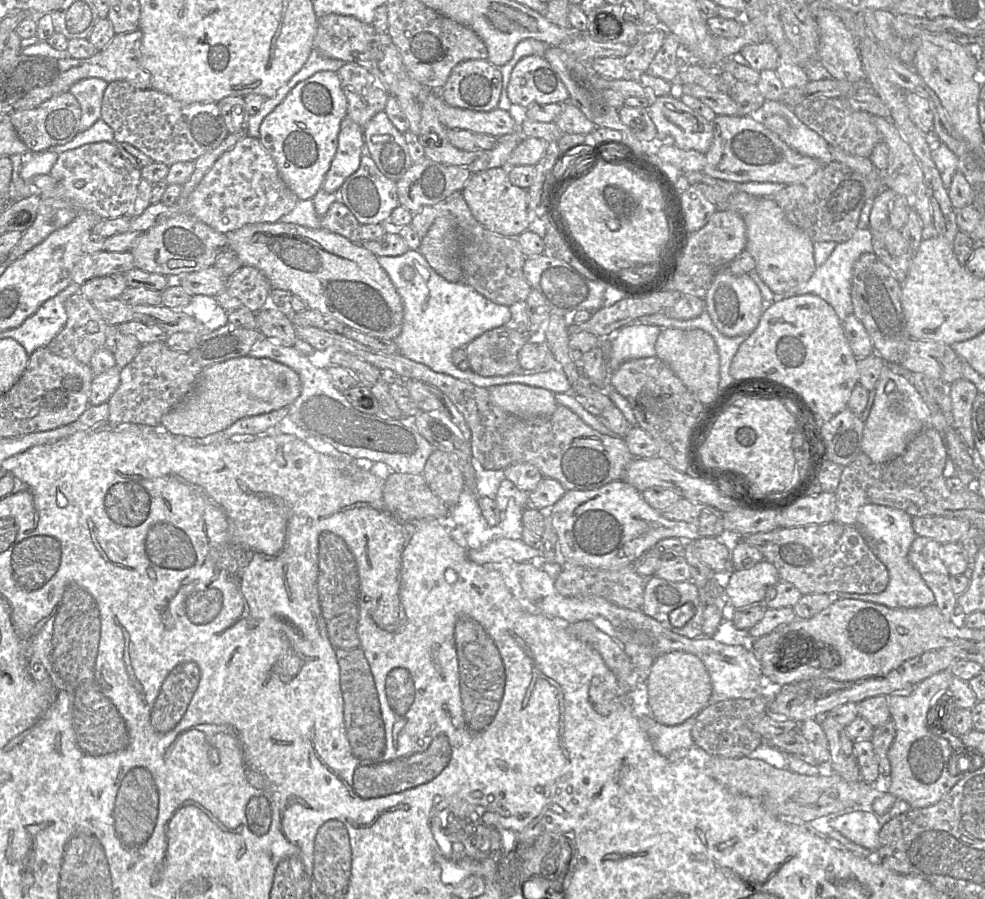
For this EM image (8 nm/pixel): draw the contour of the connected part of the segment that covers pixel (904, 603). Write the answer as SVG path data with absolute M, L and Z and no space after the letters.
M866 504L860 508L857 527L865 536L875 555L886 566L889 581L887 587L881 593L836 593L838 600L861 600L881 604L888 608L917 608L934 604L935 597L932 590L908 559L910 547L917 537L912 526L912 518L902 510L884 505Z

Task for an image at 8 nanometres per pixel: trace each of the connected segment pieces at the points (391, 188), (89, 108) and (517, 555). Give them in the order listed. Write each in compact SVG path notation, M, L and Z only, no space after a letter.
M367 153L361 156L358 170L345 180L339 193L327 193L321 187L312 198L315 211L320 218L327 213L330 205L337 200L341 201L353 213L361 225L387 223L392 211L400 205L396 182L384 176Z
M85 78L74 83L69 91L78 100L81 107L79 132L90 128L101 118L101 106L108 82L102 78Z
M498 538L480 549L467 550L467 554L477 564L496 564L506 559L523 563L536 556L544 556L541 550L527 545L523 540L508 538Z

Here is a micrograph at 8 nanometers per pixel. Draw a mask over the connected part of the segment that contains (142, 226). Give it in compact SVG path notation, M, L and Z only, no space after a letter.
M249 135L225 151L205 174L186 200L179 197L172 205L162 201L150 204L136 217L131 217L130 232L147 232L163 221L180 213L188 213L215 231L227 234L248 224L276 223L291 212L298 197L288 188L271 155L258 138Z

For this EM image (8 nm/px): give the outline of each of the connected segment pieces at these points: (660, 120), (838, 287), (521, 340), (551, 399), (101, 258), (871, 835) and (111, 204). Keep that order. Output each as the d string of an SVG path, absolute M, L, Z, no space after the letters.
M672 96L652 97L647 108L657 130L657 138L671 137L682 150L708 152L713 141L713 125L702 115Z
M857 228L848 241L837 244L829 258L821 266L816 267L815 272L808 281L790 289L784 295L775 295L760 278L755 269L751 270L748 274L759 287L763 300L765 301L765 308L774 301L782 300L784 298L803 294L815 294L833 307L842 322L848 315L853 313L851 298L853 265L862 254L868 252L873 252L872 230L870 228Z
M505 326L488 330L464 348L469 368L483 377L520 373L518 353L529 340L530 338L526 333L520 333Z
M513 383L488 388L491 402L519 418L551 415L557 408L555 393L544 388Z
M100 251L84 254L73 268L72 282L81 286L92 278L117 273L124 274L133 268L135 268L134 257L130 251Z
M853 810L829 821L829 825L855 844L875 852L881 825L873 812Z
M106 141L85 144L60 153L50 175L57 181L57 196L41 197L35 221L6 256L10 263L44 241L55 230L71 223L83 210L97 214L102 220L130 216L142 179L141 170L122 156L114 143Z

